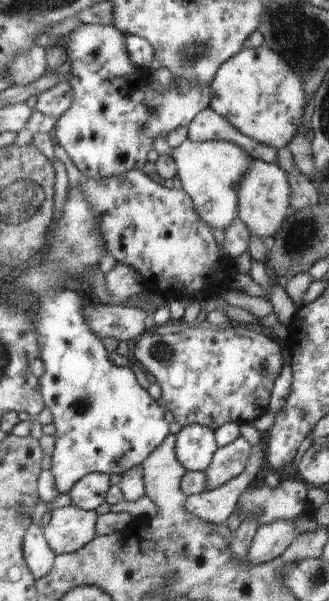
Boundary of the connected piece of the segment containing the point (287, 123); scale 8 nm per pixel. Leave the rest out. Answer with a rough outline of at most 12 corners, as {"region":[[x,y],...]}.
{"region":[[267,44],[216,71],[210,108],[285,147],[303,123],[299,76]]}

